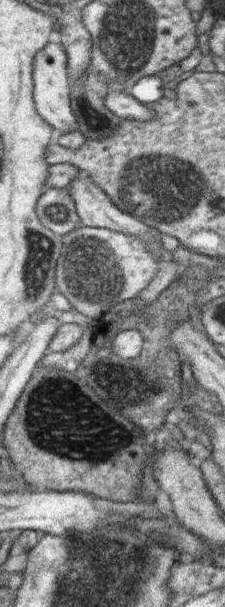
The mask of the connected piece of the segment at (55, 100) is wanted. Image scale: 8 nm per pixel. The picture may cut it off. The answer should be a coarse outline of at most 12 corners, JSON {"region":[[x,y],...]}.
{"region":[[56,38],[34,56],[37,113],[57,135],[78,130],[68,58]]}

